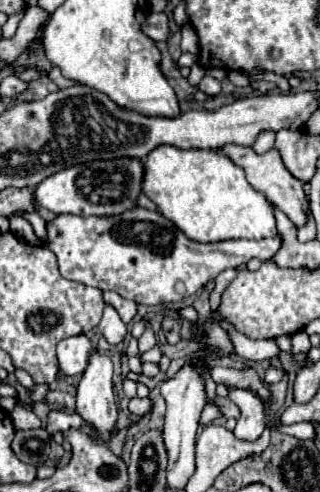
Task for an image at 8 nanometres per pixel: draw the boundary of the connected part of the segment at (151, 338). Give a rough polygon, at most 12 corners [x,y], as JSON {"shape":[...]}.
{"shape":[[149,321],[139,341],[139,353],[155,347],[155,333]]}

